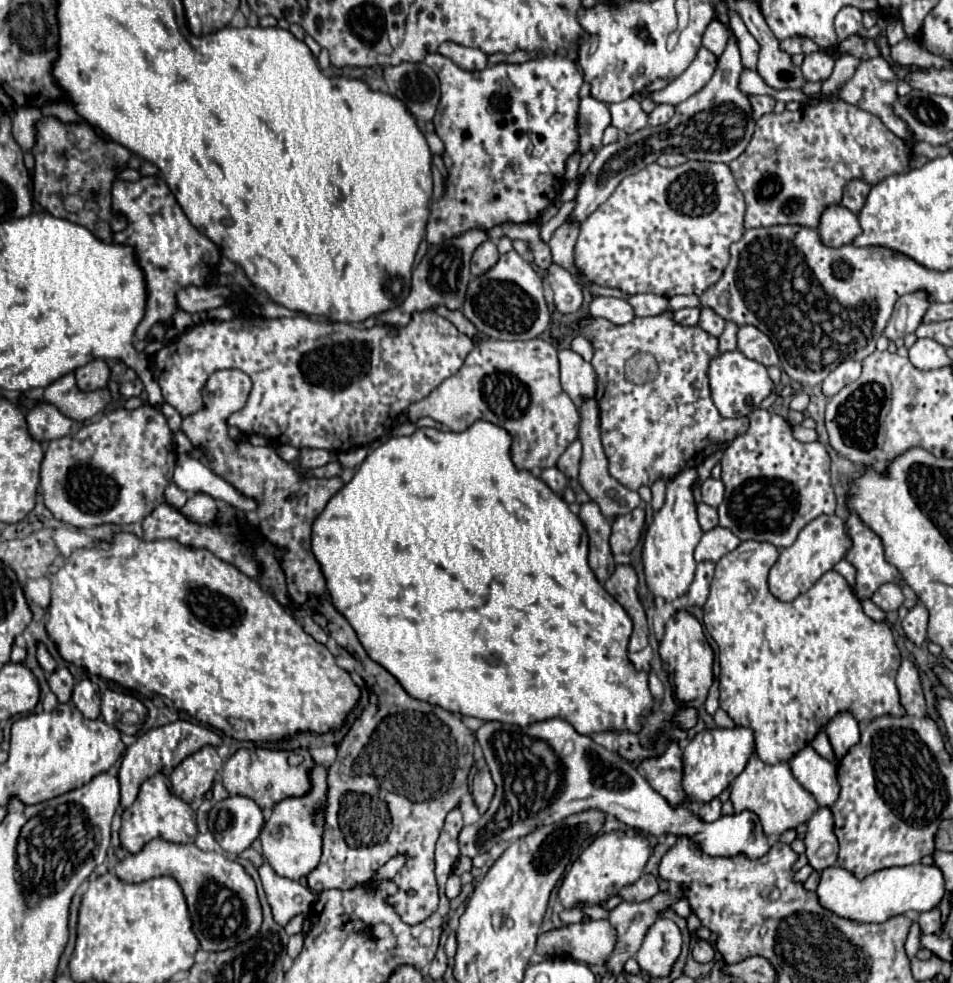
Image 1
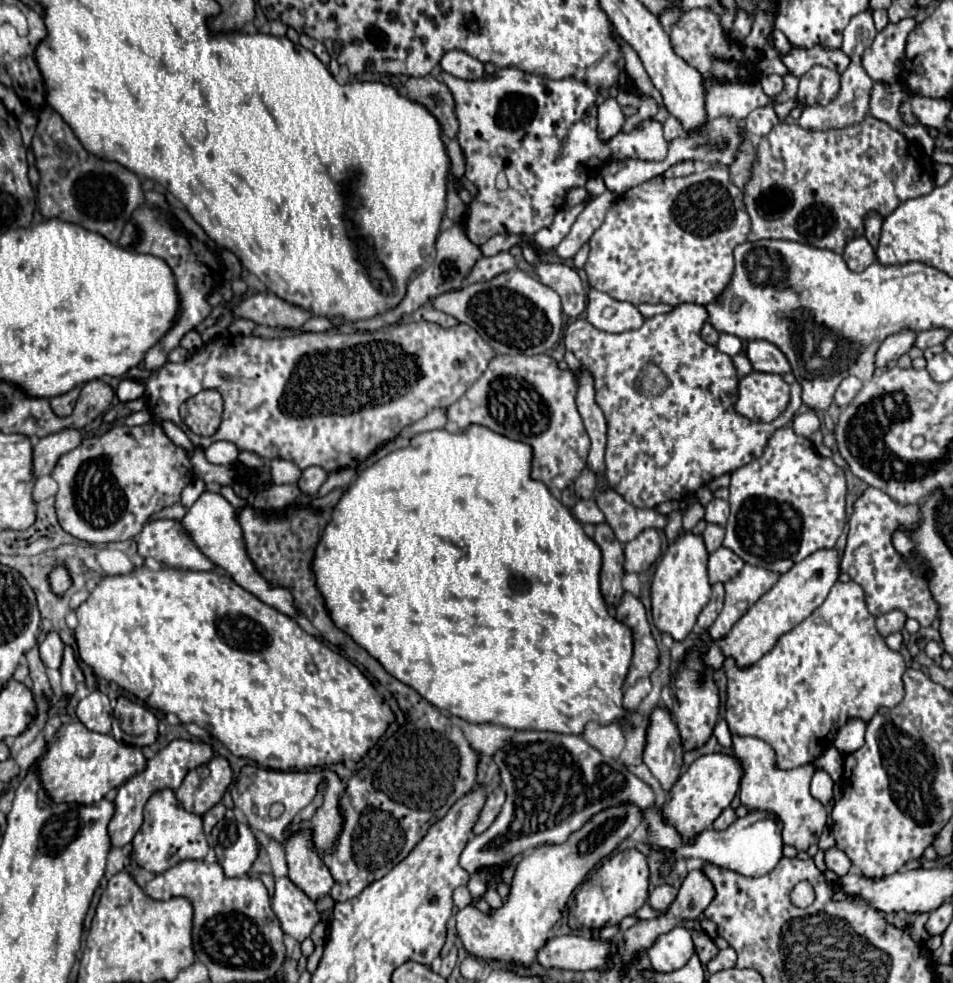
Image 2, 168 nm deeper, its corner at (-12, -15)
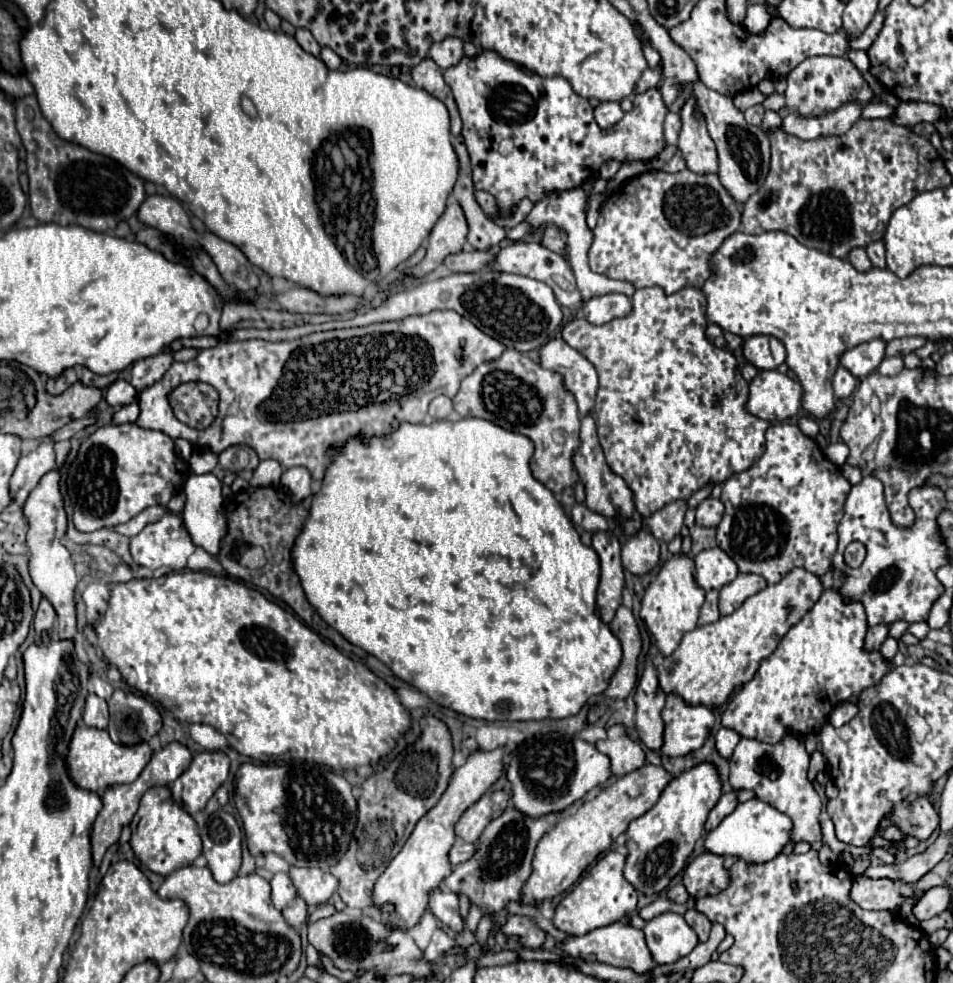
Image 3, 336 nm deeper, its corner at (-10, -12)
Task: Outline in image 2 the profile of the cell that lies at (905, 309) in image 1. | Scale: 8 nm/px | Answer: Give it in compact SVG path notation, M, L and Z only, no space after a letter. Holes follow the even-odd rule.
M911 330L899 332L895 336L889 336L887 340L883 340L883 344L879 346L879 350L875 354L875 366L877 368L885 368L889 362L893 362L901 354L909 352L913 342L915 342L915 332L911 332Z

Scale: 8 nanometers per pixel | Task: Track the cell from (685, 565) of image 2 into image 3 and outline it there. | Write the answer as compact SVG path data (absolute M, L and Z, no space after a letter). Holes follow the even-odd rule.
M677 553L671 559L667 559L661 565L661 571L657 573L655 581L651 581L651 585L645 589L645 595L641 599L641 613L639 613L647 629L655 637L655 643L663 657L671 655L679 647L683 635L697 627L697 617L703 601L705 601L705 591L695 581L693 555Z

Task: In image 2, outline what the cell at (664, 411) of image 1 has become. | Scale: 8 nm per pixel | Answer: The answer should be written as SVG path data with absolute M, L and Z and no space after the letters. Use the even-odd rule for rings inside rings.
M683 302L675 306L667 314L645 318L643 326L637 330L621 332L621 334L607 334L591 324L587 320L577 318L573 324L565 330L565 348L571 350L585 370L595 380L595 400L599 408L605 414L607 420L607 450L605 450L605 464L607 472L605 478L609 486L619 492L629 504L635 508L655 508L667 500L681 500L701 486L709 484L713 478L733 472L735 468L741 468L743 464L749 464L751 460L757 460L763 454L763 448L767 446L771 434L777 428L783 428L789 424L793 414L799 410L801 402L801 384L791 384L791 402L787 410L775 418L769 424L763 422L751 422L749 418L735 412L735 400L737 400L737 370L733 366L731 356L719 352L715 346L709 346L701 340L701 328L707 322L707 308L701 304ZM647 364L655 364L661 368L665 378L669 380L669 386L657 394L647 396L641 388L641 372Z

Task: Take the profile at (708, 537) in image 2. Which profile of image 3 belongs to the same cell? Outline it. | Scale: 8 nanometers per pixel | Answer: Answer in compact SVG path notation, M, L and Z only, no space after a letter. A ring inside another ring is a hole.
M695 525L691 529L691 537L693 537L693 549L691 549L693 555L701 553L703 549L715 547L715 529L713 527L699 527L699 525Z

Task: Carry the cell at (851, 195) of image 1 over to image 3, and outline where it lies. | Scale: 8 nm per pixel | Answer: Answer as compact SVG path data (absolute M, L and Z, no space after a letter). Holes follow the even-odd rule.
M871 241L865 249L867 249L867 255L869 255L873 267L883 269L885 267L885 247L883 247L883 243L881 241Z

